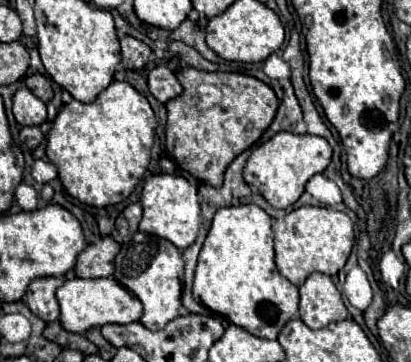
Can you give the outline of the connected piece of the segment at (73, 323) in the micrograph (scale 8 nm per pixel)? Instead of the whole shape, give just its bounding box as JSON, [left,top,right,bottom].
[57,278,143,332]

